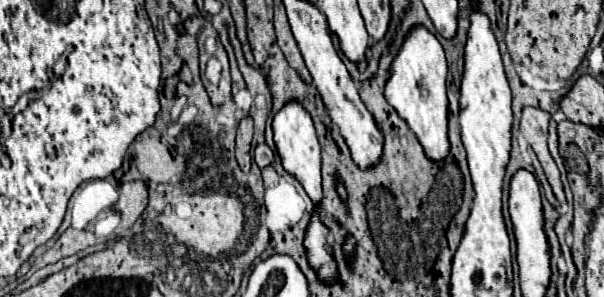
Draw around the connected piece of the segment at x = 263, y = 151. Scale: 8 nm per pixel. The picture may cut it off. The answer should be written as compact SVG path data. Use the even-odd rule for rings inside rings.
M267 143L257 145L257 147L255 147L255 163L263 169L263 167L271 165L271 161L273 161L273 151L269 149L269 145L267 145Z

